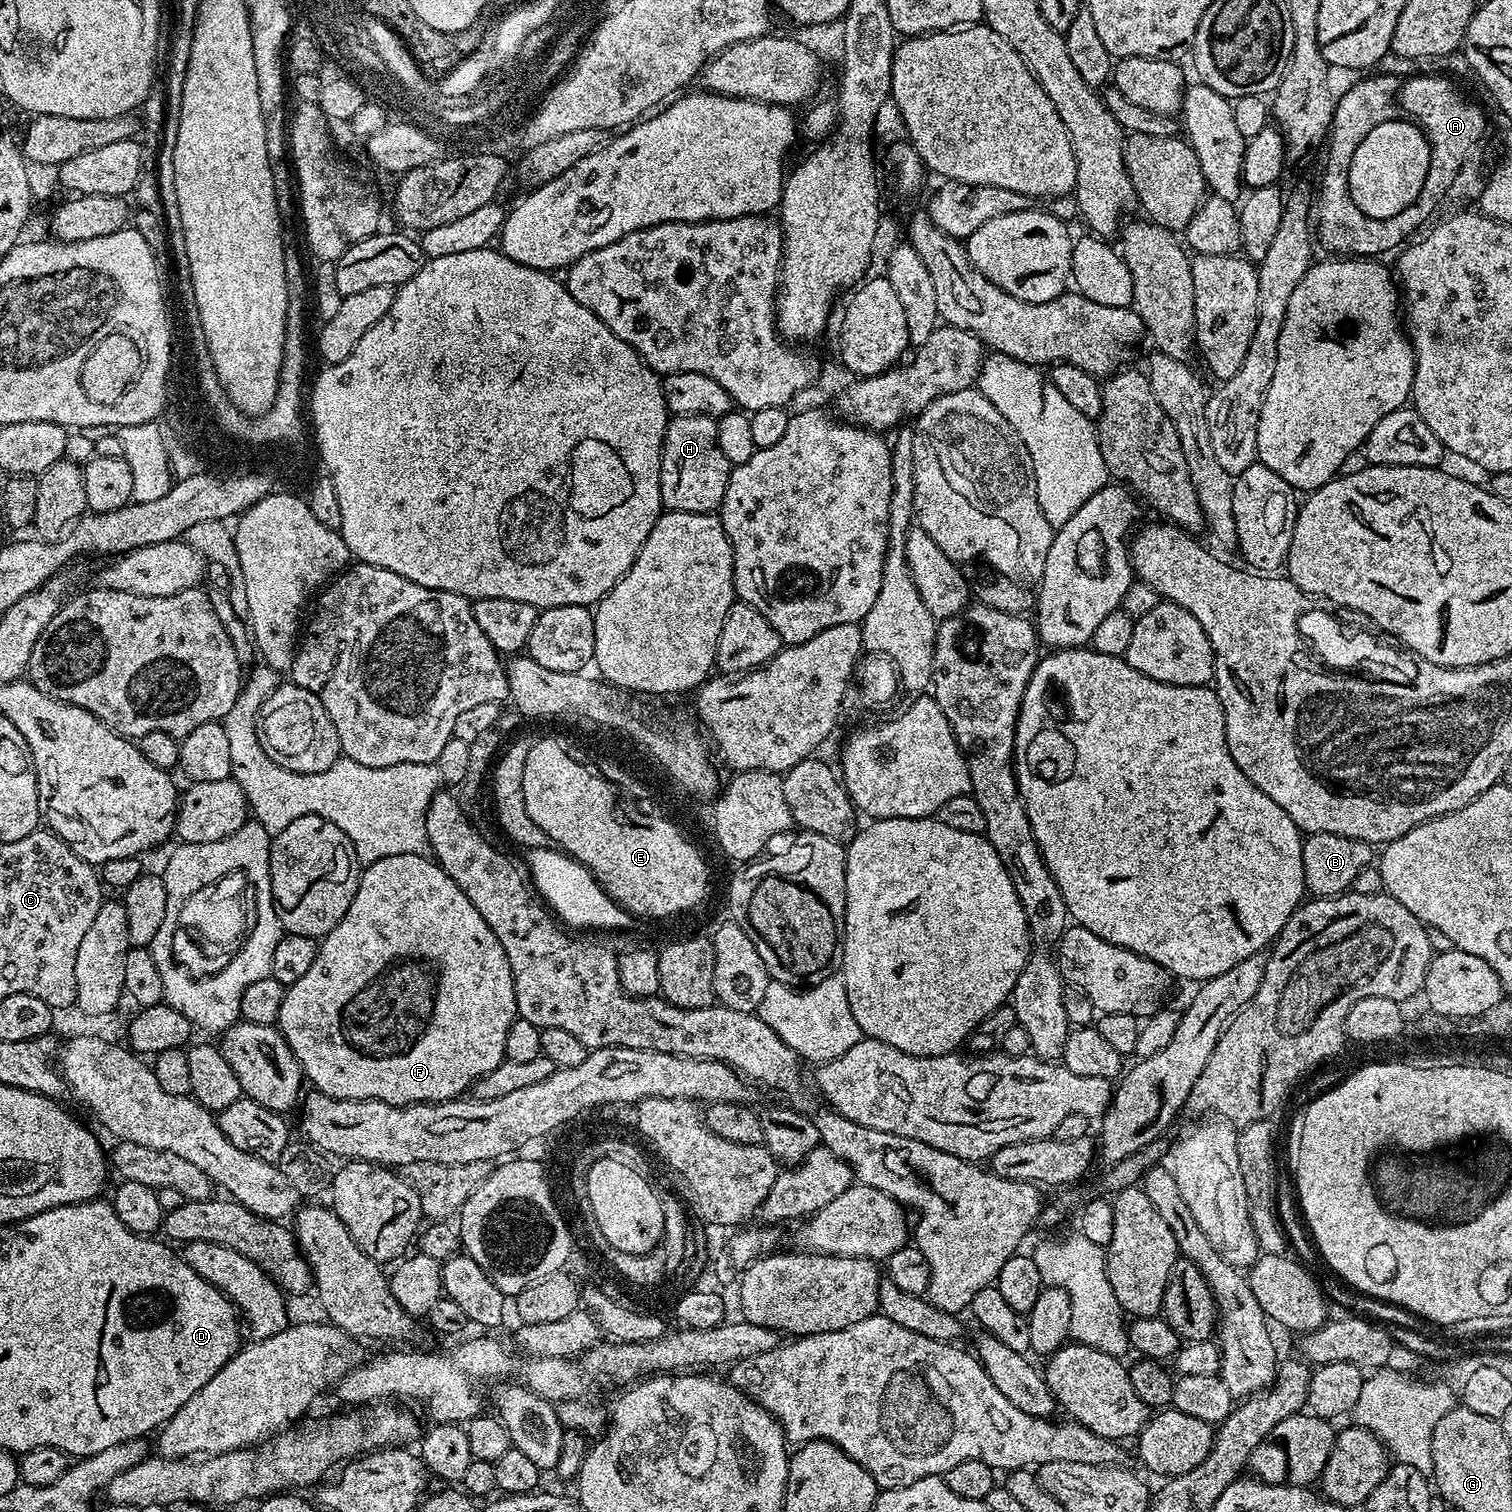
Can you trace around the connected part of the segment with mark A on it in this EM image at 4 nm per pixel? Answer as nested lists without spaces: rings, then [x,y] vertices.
[[[1444,74],[1409,75],[1400,85],[1398,104],[1416,121],[1432,145],[1432,161],[1428,167],[1425,187],[1447,188],[1464,164],[1469,163],[1476,143],[1484,136],[1484,116],[1460,93],[1455,79]]]

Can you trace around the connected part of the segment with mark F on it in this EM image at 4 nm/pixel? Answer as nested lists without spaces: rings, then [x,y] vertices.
[[[398,854],[367,865],[360,873],[358,890],[354,894],[354,902],[350,902],[350,910],[346,910],[342,922],[338,922],[338,926],[334,926],[334,930],[330,930],[330,934],[323,937],[319,945],[309,972],[303,978],[298,978],[298,982],[285,987],[278,1021],[281,1034],[286,1038],[290,1050],[294,1050],[307,1083],[315,1091],[333,1096],[335,1100],[381,1100],[401,1106],[440,1104],[444,1100],[463,1097],[467,1093],[464,1091],[467,1088],[469,1091],[478,1078],[490,1074],[494,1066],[505,1060],[506,1034],[518,1019],[514,978],[506,950],[502,950],[502,942],[494,938],[494,930],[486,926],[486,918],[474,910],[474,902],[470,902],[470,898],[458,890],[454,878],[450,878],[450,874],[446,874],[435,859],[427,855]]]

